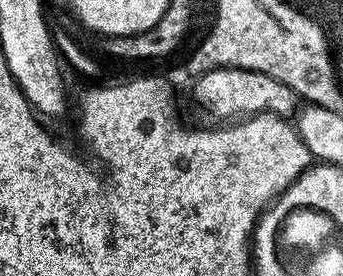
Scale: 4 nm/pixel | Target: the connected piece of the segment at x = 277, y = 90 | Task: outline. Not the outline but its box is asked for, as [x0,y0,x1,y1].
[194,68,300,121]

